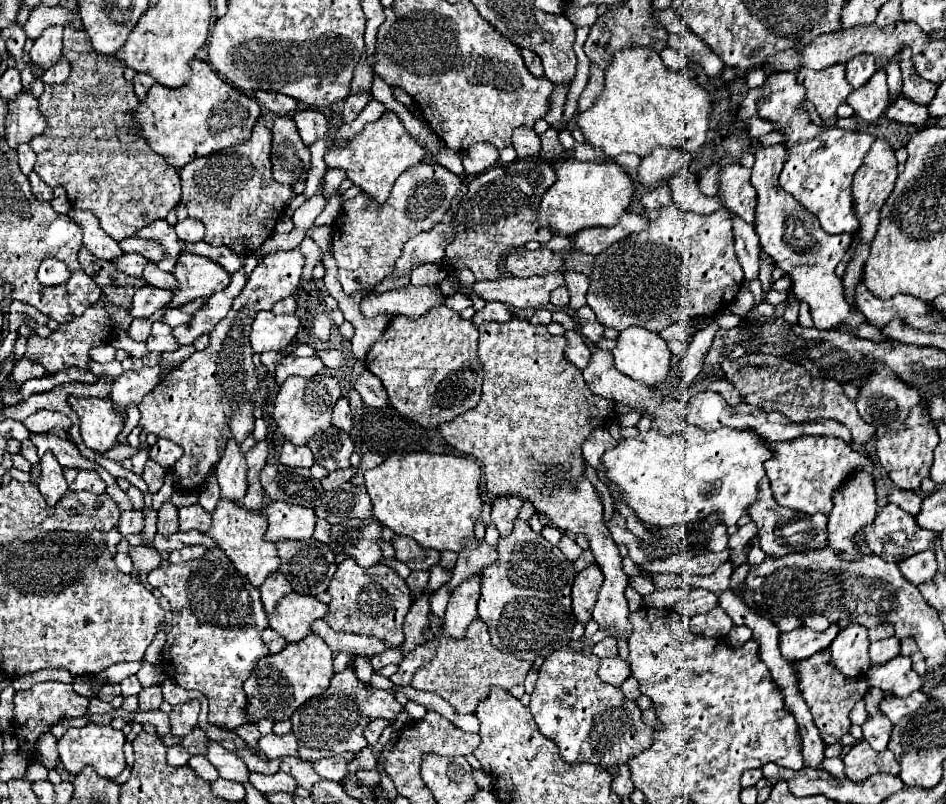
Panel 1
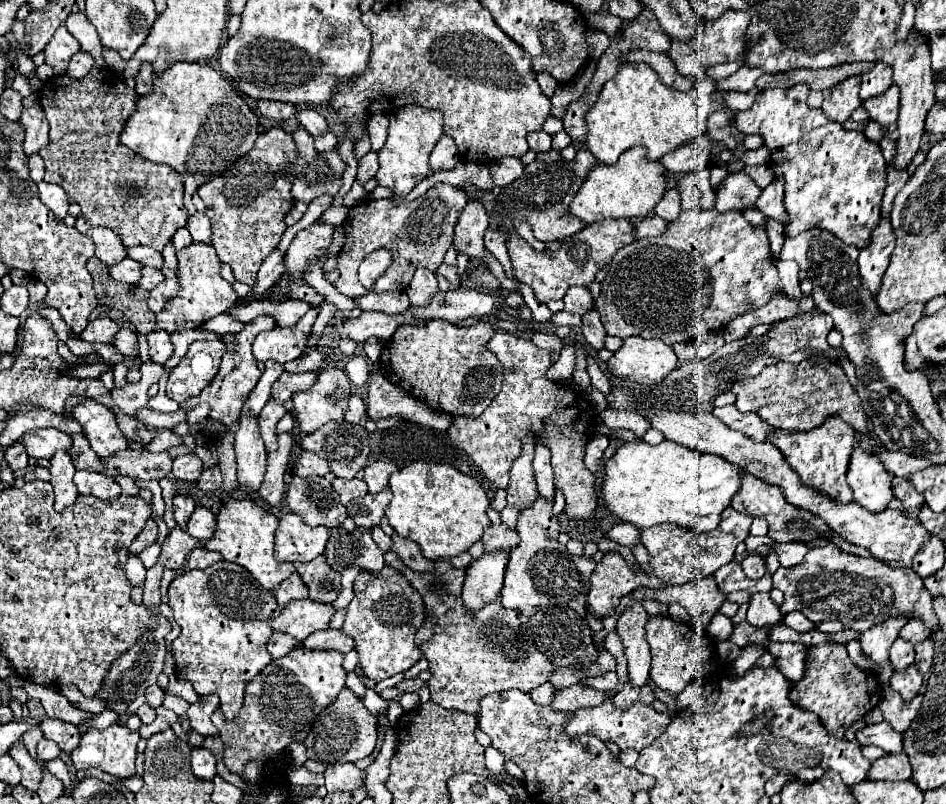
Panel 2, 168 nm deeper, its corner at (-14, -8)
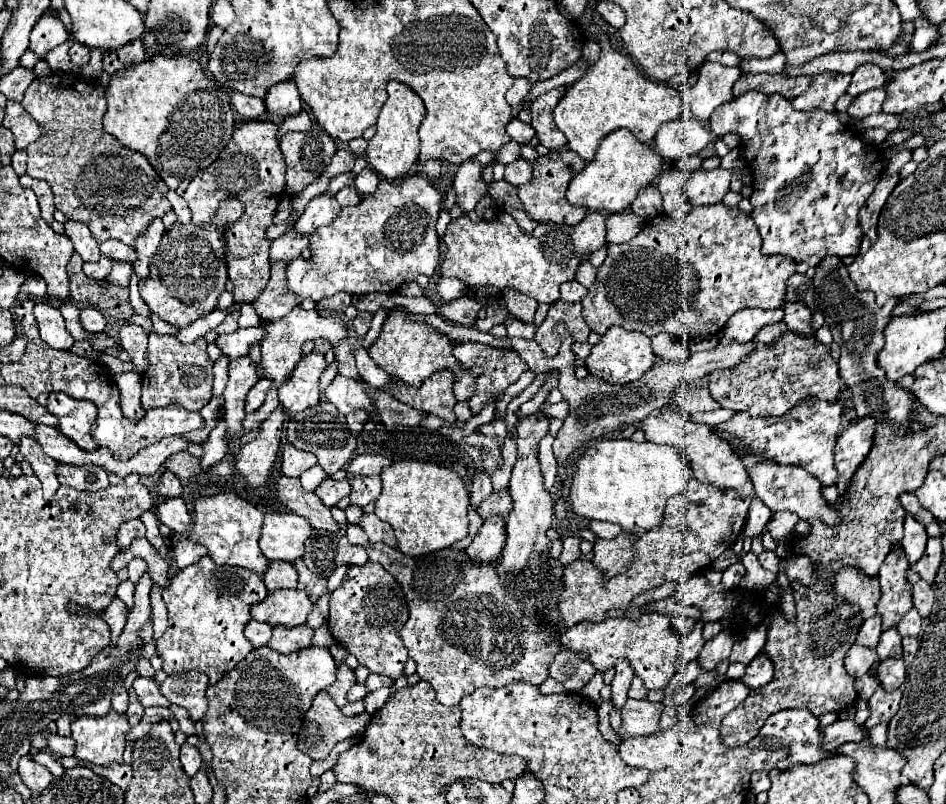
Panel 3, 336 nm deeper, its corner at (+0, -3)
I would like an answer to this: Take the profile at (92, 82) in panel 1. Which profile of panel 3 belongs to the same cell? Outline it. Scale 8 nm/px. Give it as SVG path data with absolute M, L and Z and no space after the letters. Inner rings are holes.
M53 72L51 76L35 78L31 82L31 86L25 90L21 106L39 124L41 138L27 148L27 174L51 184L55 194L55 208L61 210L69 220L87 224L97 242L115 238L131 246L135 238L145 232L151 220L161 218L167 210L171 210L171 204L165 196L169 188L143 154L125 148L113 136L103 132L101 118L107 108L103 92L105 90L99 82L85 82L75 74Z

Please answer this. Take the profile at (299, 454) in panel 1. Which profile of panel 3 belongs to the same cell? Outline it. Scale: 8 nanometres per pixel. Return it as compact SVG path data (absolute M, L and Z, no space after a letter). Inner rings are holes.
M285 444L283 448L283 464L281 464L281 470L285 476L301 476L301 472L305 472L307 468L315 466L317 464L317 458L305 450L299 450L295 448L293 444Z

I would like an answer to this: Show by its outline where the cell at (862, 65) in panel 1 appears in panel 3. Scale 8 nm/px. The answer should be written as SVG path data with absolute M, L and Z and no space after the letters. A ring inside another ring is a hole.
M863 64L853 72L853 80L851 80L849 88L847 88L847 94L859 96L859 94L863 94L867 90L881 88L885 82L887 82L887 76L879 66Z

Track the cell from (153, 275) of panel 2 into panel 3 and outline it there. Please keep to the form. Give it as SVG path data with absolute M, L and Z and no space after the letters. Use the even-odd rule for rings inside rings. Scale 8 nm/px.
M115 262L107 280L115 286L129 286L129 276L131 276L133 266L129 262Z

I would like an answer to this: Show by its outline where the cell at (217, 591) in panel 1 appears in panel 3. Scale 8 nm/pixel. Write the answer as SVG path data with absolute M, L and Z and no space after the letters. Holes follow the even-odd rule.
M209 556L179 570L163 590L169 610L169 626L157 640L163 670L167 674L199 670L209 676L209 684L219 682L227 670L235 668L253 650L253 644L243 636L243 628L251 620L251 606L265 600L267 594L259 574L235 566L217 566Z

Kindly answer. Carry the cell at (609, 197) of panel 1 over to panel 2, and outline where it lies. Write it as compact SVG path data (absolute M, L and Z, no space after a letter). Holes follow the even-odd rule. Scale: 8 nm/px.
M633 147L625 151L619 157L619 161L613 165L597 163L589 171L575 199L571 201L569 211L573 217L581 219L585 225L591 225L603 219L621 219L621 217L623 219L635 219L635 217L643 219L661 201L663 193L665 193L663 165L659 161L647 161L643 147Z

